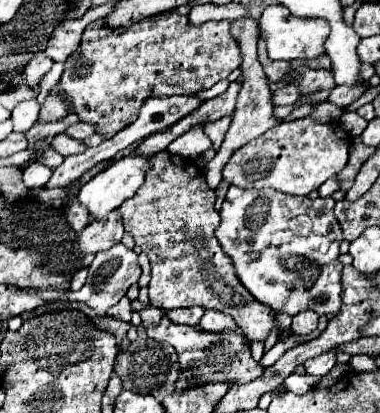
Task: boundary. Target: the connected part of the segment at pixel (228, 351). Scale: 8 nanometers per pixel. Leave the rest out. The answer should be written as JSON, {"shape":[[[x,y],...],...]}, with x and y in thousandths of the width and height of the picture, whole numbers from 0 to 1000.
{"shape":[[[429,753],[429,772],[418,777],[418,787],[387,792],[387,811],[403,816],[403,826],[413,831],[455,835],[471,864],[471,898],[497,908],[497,923],[508,923],[513,932],[539,932],[539,927],[634,932],[676,918],[692,903],[687,879],[676,879],[661,864],[645,821],[608,797],[550,806],[550,801],[524,801],[518,792],[503,787],[461,787],[445,777],[445,768]]]}

